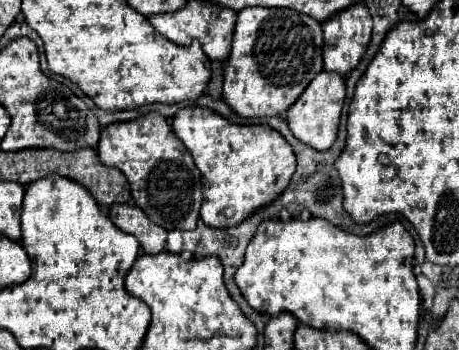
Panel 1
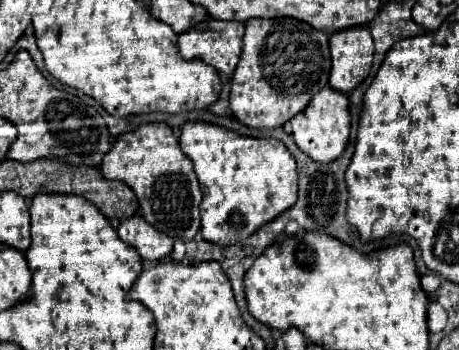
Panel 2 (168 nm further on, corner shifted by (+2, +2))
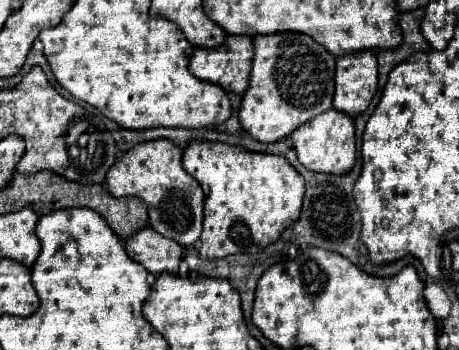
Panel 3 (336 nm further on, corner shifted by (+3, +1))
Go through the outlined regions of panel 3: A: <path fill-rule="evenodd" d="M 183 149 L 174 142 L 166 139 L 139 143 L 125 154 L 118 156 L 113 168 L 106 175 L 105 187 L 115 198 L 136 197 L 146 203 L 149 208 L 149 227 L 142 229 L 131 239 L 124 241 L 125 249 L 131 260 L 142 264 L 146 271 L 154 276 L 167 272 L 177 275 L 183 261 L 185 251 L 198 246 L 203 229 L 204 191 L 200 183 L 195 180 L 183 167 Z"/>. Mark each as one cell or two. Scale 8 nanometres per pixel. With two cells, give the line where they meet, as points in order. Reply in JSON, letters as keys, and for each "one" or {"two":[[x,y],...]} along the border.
{"A":{"two":[[149,227],[161,235],[174,239],[185,250]]}}

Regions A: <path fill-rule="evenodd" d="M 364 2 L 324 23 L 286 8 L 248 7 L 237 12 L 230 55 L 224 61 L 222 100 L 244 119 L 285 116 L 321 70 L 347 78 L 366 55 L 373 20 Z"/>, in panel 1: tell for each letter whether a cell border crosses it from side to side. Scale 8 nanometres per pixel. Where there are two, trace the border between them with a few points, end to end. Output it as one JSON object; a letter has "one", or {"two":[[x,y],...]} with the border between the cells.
{"A":{"two":[[322,23],[322,60],[324,69]]}}

